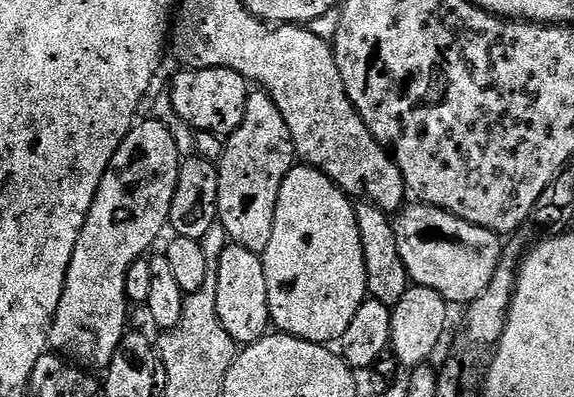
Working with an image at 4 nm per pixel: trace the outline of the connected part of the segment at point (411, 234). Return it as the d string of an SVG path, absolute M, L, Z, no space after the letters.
M420 203L406 210L401 223L408 254L408 277L416 285L431 286L448 303L473 301L491 284L504 249L502 237L487 226L477 225L445 207Z

